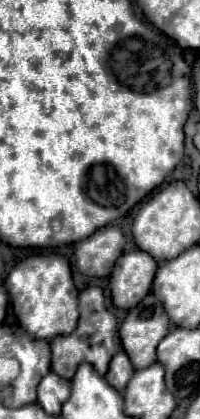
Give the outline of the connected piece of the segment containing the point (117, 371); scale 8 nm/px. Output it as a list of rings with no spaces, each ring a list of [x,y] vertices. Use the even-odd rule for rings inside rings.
[[[120,351],[120,353],[114,355],[112,361],[110,361],[110,369],[108,369],[108,373],[106,373],[106,381],[108,381],[116,391],[122,391],[124,385],[130,381],[132,373],[134,373],[134,367],[132,367],[128,355],[126,355],[124,351]]]

